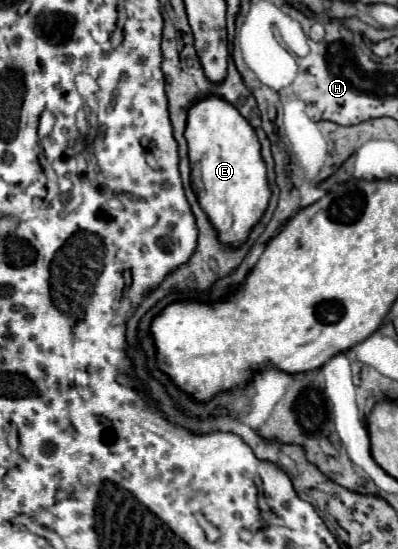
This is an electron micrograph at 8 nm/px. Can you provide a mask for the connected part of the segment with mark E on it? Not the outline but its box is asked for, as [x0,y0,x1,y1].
[185,96,269,248]

